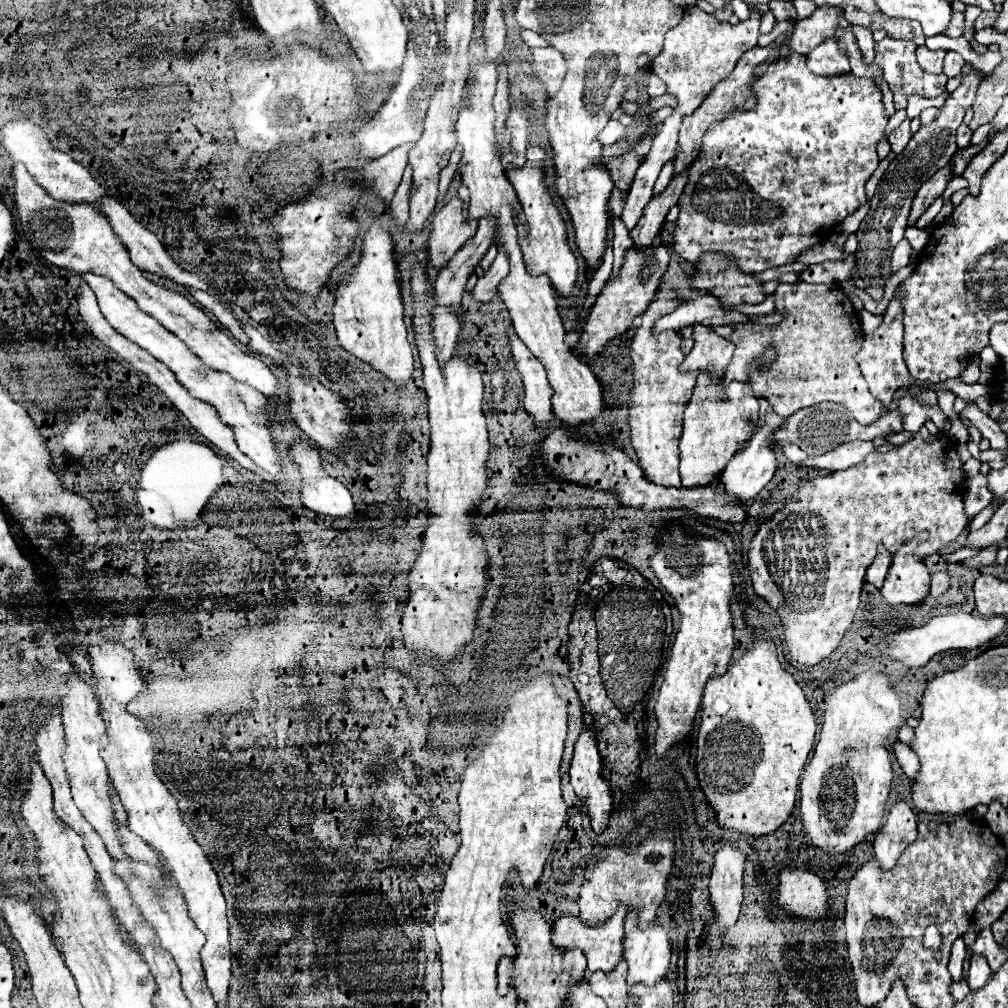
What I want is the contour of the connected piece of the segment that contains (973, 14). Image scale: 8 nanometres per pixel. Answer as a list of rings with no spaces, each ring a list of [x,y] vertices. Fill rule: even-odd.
[[[966,5],[965,11],[965,32],[963,36],[969,41],[972,40],[973,25],[976,18],[981,14],[982,10],[973,5]]]

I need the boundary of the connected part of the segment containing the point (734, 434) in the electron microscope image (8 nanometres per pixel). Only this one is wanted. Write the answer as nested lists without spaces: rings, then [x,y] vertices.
[[[701,372],[693,388],[693,396],[685,408],[683,436],[681,436],[681,484],[685,488],[707,486],[731,460],[731,456],[751,438],[759,422],[759,402],[753,396],[751,384],[733,380],[725,384],[723,376]]]

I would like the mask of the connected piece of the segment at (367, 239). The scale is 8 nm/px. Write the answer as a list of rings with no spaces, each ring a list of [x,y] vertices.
[[[375,216],[371,228],[363,236],[361,258],[335,288],[333,324],[337,338],[345,350],[359,360],[369,362],[375,370],[401,386],[413,372],[413,350],[407,340],[407,326],[403,322],[403,302],[397,278],[397,262],[393,258],[393,240],[383,230],[381,218]]]

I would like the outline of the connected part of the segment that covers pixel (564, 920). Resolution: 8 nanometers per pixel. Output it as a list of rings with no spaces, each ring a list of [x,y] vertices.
[[[619,904],[617,912],[607,918],[603,924],[587,924],[581,916],[573,916],[573,914],[563,914],[553,922],[553,944],[559,948],[579,948],[585,952],[587,956],[587,968],[589,970],[603,970],[603,972],[611,972],[615,968],[615,964],[623,958],[623,920],[625,920],[627,910]]]

